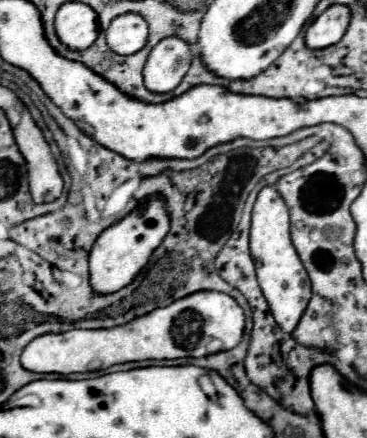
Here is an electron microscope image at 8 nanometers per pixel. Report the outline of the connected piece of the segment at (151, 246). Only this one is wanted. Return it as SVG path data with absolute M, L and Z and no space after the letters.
M152 195L142 201L122 221L104 229L90 251L90 283L96 293L114 293L126 287L146 265L150 253L162 243L162 237L170 231L170 215L162 195Z

